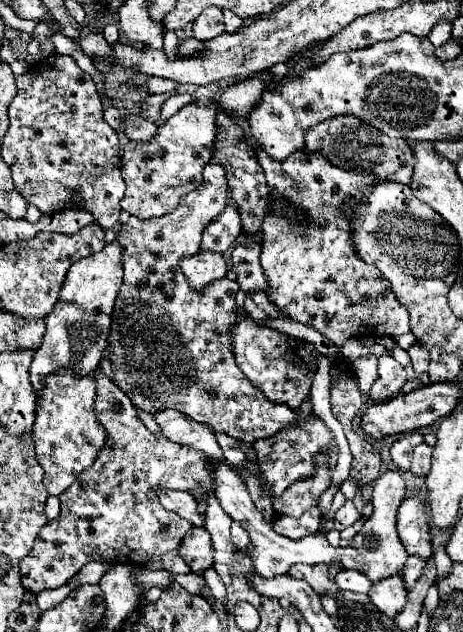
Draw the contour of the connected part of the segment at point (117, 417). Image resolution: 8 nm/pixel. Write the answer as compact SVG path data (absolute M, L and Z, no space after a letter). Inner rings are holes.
M99 374L97 378L95 416L109 434L109 446L105 446L99 452L95 464L83 470L81 476L59 496L59 516L47 522L47 526L39 532L31 554L21 560L21 584L29 592L39 594L47 588L59 588L93 560L107 564L131 564L141 568L163 568L171 574L191 572L191 566L179 556L179 544L193 524L173 512L167 512L159 504L155 492L157 488L181 488L193 492L201 508L199 512L205 514L207 494L215 492L215 480L211 480L211 468L207 468L207 460L203 460L203 456L199 456L199 452L195 452L193 448L183 448L167 440L163 434L149 432L147 426L139 420L131 400L123 392L119 392L119 388L105 374Z

